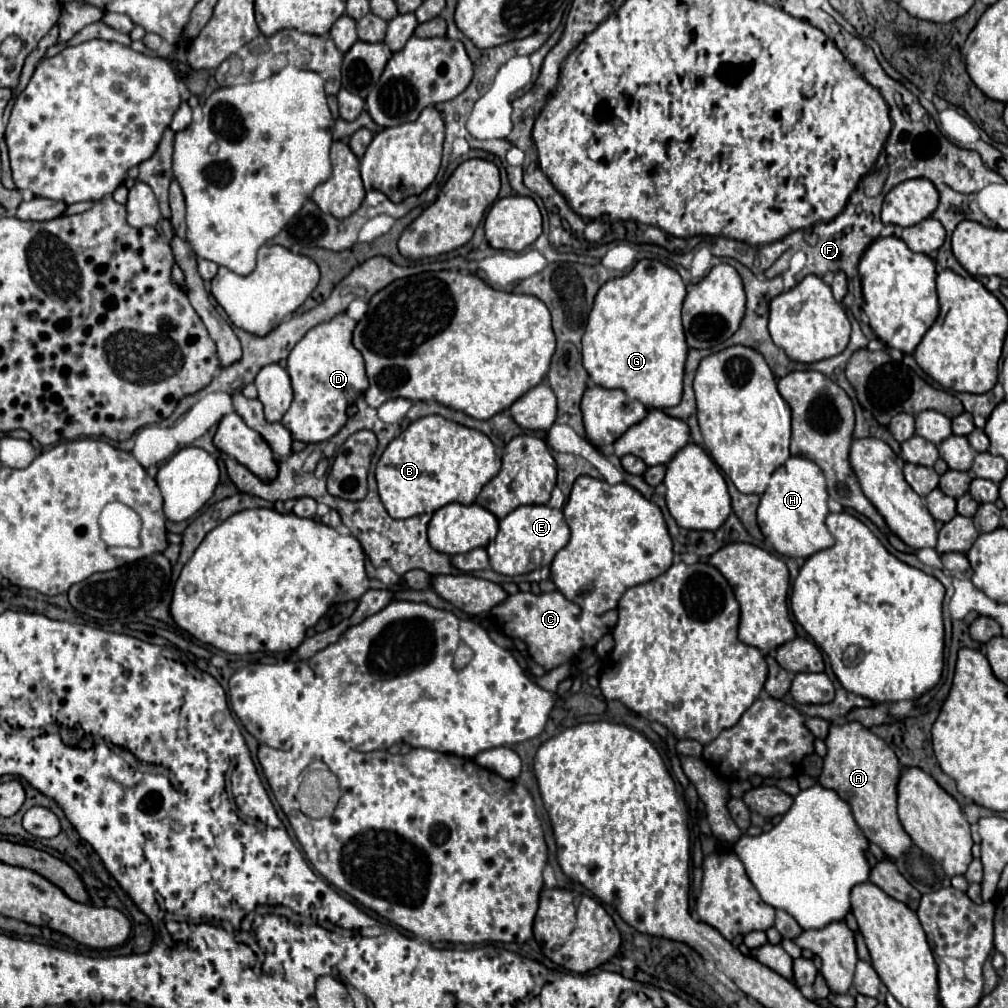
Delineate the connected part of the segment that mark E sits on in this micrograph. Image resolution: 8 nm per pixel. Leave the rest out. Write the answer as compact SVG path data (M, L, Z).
M523 505L511 511L505 519L499 521L499 533L495 541L487 547L489 561L493 571L503 575L521 575L529 571L531 565L531 553L539 549L543 553L541 565L549 565L559 549L567 545L571 537L569 525L565 523L563 511L553 509L549 505Z

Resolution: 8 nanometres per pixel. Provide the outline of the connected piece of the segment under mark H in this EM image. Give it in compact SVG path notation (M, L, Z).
M789 457L769 481L767 491L761 495L757 509L757 523L763 537L773 545L779 555L787 557L811 557L813 553L827 549L835 543L825 527L827 517L827 489L823 471L805 457Z

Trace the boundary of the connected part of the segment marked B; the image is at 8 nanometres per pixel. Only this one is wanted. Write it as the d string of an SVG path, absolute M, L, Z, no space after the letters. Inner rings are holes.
M441 415L413 421L383 451L377 463L377 485L381 501L393 519L409 519L433 513L447 503L471 505L501 469L501 459L487 435L463 427Z

